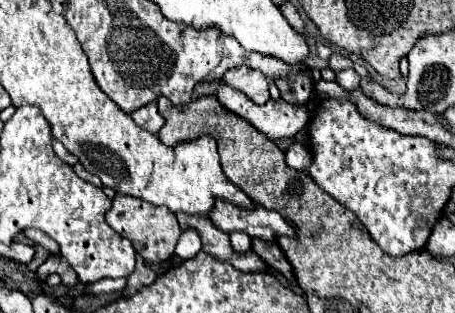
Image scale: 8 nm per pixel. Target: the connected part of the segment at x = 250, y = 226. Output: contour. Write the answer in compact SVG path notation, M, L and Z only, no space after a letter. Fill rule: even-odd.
M215 199L209 219L221 231L243 231L249 237L259 237L265 241L275 241L275 235L295 235L293 227L277 211L269 211L261 205L255 205L253 209L241 209L225 199Z

